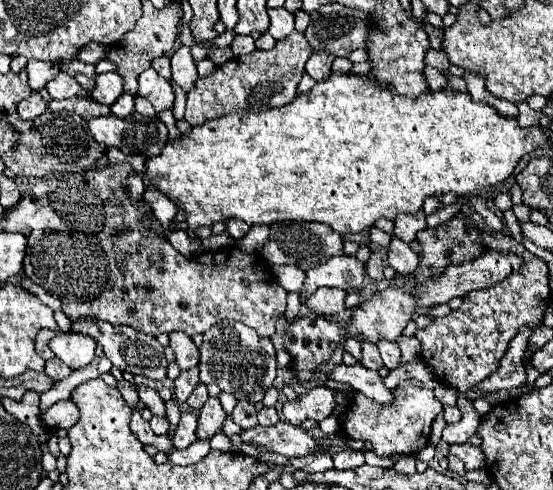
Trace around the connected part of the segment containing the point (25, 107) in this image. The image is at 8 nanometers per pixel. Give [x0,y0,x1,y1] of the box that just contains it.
[19,92,47,120]

